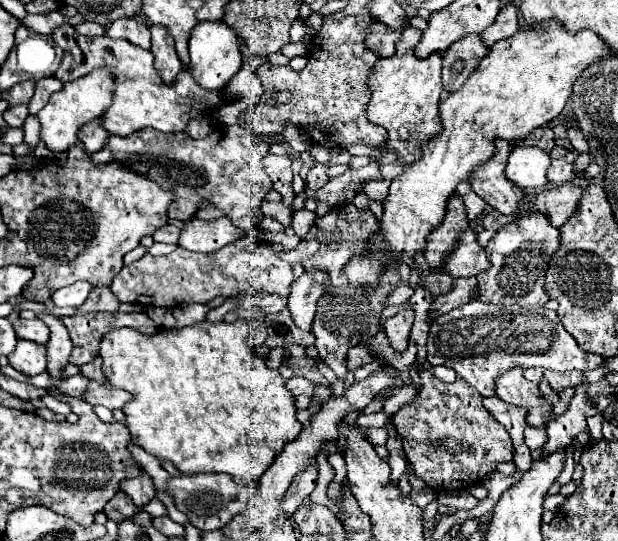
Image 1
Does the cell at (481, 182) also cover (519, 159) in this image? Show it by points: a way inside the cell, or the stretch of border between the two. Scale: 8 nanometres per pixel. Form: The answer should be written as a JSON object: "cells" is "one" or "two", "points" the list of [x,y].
{"cells":"two","points":[[511,147],[508,162],[506,165],[505,176],[516,187],[521,187],[523,190],[525,190],[525,192],[530,193]]}

